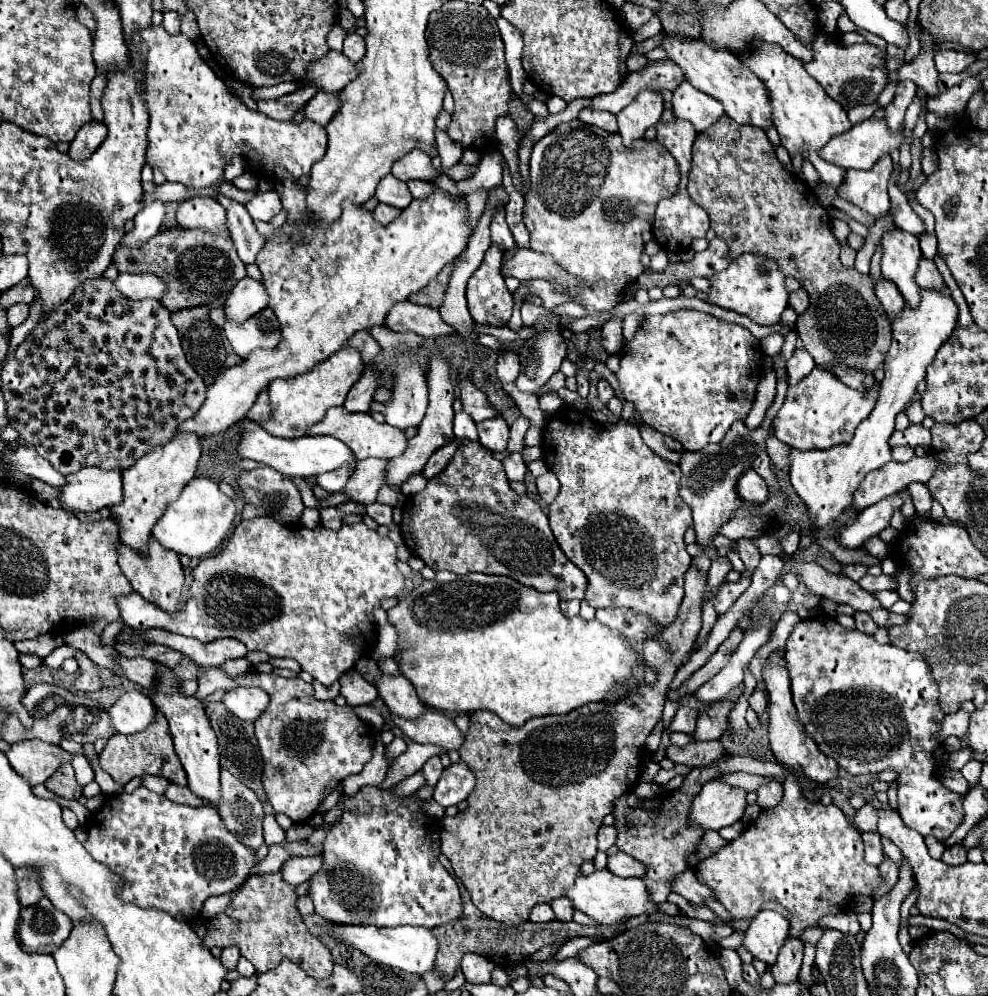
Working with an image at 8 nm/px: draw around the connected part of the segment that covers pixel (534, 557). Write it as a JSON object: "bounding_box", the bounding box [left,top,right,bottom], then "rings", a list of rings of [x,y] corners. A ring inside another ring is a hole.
{"bounding_box":[401,440,587,600],"rings":[[[459,440],[459,448],[449,460],[447,468],[427,480],[425,490],[407,498],[403,506],[403,522],[401,532],[407,548],[413,556],[419,556],[429,568],[435,572],[449,570],[455,574],[483,572],[483,574],[503,574],[513,576],[521,584],[533,586],[539,592],[557,592],[561,600],[583,600],[587,590],[587,576],[581,568],[577,568],[559,544],[553,538],[547,516],[539,508],[539,504],[529,496],[519,496],[507,482],[503,462],[497,460],[491,450],[483,448],[479,442]]]}

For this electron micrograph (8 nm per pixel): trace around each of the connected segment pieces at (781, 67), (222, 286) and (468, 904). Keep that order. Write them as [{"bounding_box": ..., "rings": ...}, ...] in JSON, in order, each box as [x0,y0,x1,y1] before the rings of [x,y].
[{"bounding_box":[743,44,853,190],"rings":[[[767,44],[767,48],[759,48],[759,52],[755,52],[755,56],[747,56],[747,60],[743,60],[743,64],[747,64],[751,68],[751,72],[755,76],[759,76],[759,80],[767,86],[767,90],[771,94],[773,122],[775,122],[775,128],[779,132],[781,144],[789,152],[794,172],[800,174],[804,161],[801,152],[807,148],[807,152],[809,152],[807,158],[811,160],[811,164],[819,172],[821,182],[827,184],[827,186],[831,186],[831,188],[835,188],[835,190],[839,190],[839,186],[845,180],[847,168],[841,168],[841,166],[831,164],[831,162],[825,162],[819,156],[819,150],[833,136],[843,134],[843,132],[847,132],[853,126],[851,120],[847,118],[847,112],[841,108],[841,104],[835,102],[835,100],[831,100],[823,92],[823,88],[819,86],[819,82],[805,72],[801,60],[789,56],[777,44]]]},{"bounding_box":[113,228,247,310],"rings":[[[169,228],[153,236],[141,248],[119,246],[113,264],[119,272],[129,274],[155,274],[167,284],[165,296],[159,300],[167,310],[183,310],[195,308],[201,304],[211,304],[213,300],[221,298],[231,290],[241,278],[247,276],[245,264],[239,260],[231,236],[207,236],[199,230],[185,230],[185,228]]]},{"bounding_box":[435,886,627,980],"rings":[[[461,886],[461,898],[463,898],[463,914],[439,928],[435,928],[435,934],[439,936],[439,956],[435,960],[435,968],[439,968],[443,972],[443,976],[449,980],[453,978],[463,954],[467,952],[475,952],[475,954],[483,954],[489,960],[493,960],[497,966],[501,968],[513,968],[515,964],[523,964],[529,960],[531,954],[535,954],[539,948],[543,946],[561,946],[565,940],[575,938],[575,936],[601,936],[603,940],[609,940],[611,936],[617,936],[625,930],[627,920],[621,920],[619,924],[597,924],[597,926],[581,926],[575,922],[559,922],[559,920],[551,920],[551,922],[523,922],[519,926],[505,926],[499,924],[497,920],[485,916],[469,898],[469,892]]]}]

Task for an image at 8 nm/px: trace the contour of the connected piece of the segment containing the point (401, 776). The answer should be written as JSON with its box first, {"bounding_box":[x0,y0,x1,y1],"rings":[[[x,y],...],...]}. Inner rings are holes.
{"bounding_box":[379,742,439,790],"rings":[[[411,742],[411,744],[407,746],[407,750],[405,750],[401,756],[395,758],[393,766],[389,768],[385,780],[379,784],[379,788],[383,788],[383,790],[395,788],[401,780],[405,780],[405,778],[409,778],[411,774],[419,772],[421,766],[423,766],[431,756],[435,756],[435,754],[439,754],[439,748],[437,748],[437,746],[431,746],[431,744],[421,744],[421,746],[419,746],[419,744]]]}

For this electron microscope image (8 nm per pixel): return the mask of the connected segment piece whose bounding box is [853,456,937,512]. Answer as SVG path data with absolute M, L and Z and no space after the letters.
M915 456L905 464L891 462L891 464L887 464L887 468L869 472L865 476L865 480L859 484L857 492L853 494L853 510L863 512L865 508L891 496L893 492L903 490L911 482L925 484L933 476L935 468L937 468L937 464L935 464L933 456L923 456L923 458Z

